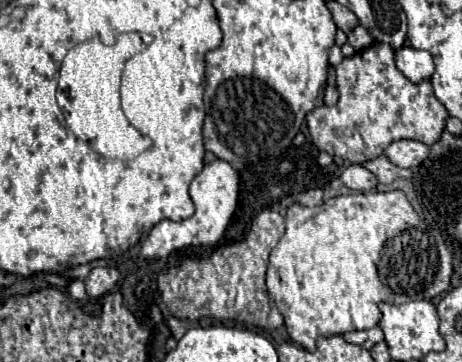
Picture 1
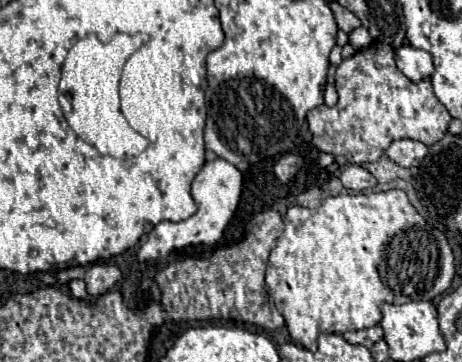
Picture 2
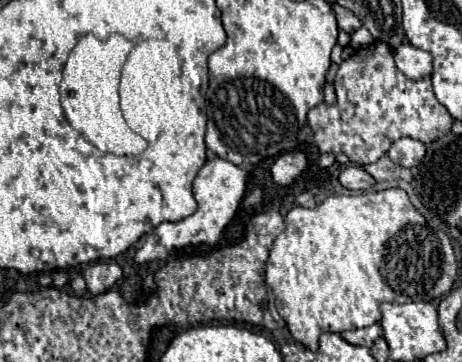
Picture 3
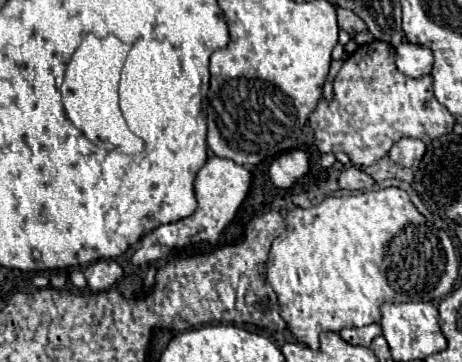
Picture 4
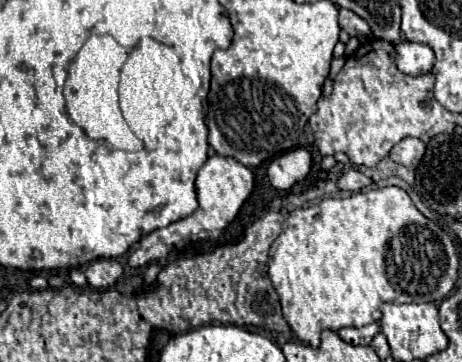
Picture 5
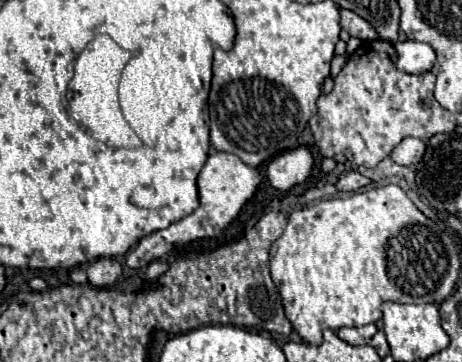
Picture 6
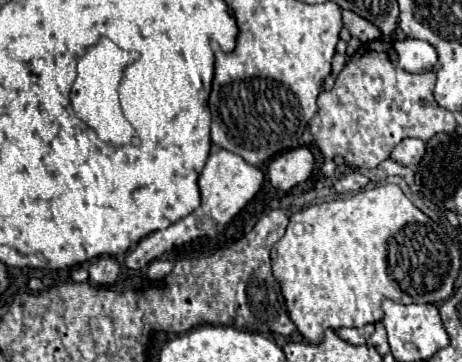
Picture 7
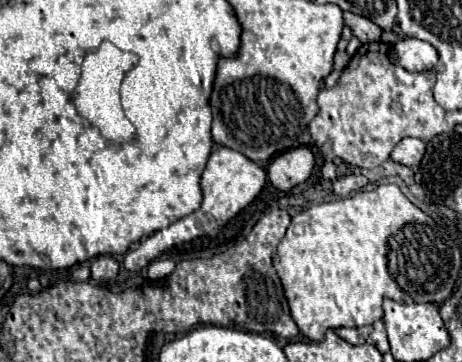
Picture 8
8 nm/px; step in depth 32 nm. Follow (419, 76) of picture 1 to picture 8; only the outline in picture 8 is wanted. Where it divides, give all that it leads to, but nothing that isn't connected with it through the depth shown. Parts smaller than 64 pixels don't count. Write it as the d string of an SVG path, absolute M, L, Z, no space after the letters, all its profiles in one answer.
M404 38L394 44L394 50L398 54L398 64L408 72L432 70L438 62L438 52L424 40Z

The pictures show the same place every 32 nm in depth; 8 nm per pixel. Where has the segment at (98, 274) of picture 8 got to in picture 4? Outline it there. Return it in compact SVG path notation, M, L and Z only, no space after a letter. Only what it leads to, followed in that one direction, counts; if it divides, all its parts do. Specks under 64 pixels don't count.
M98 260L84 268L84 276L90 292L104 292L122 276L122 268L114 260Z

